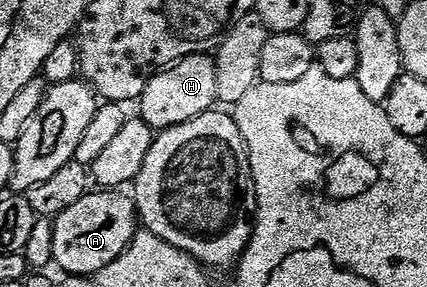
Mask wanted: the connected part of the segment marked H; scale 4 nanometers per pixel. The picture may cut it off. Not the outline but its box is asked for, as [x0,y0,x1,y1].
[139,54,218,129]

